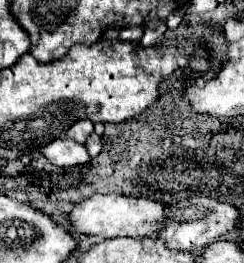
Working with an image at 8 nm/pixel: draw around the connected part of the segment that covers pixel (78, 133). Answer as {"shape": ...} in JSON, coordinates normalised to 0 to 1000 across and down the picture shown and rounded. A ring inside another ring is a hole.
{"shape":[[[320,456],[270,494],[270,525],[303,532],[320,548],[344,548],[352,525],[377,510],[377,494],[385,494],[385,471],[369,456]]]}

